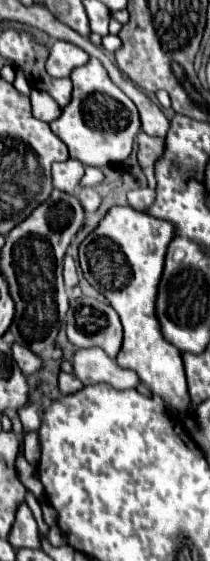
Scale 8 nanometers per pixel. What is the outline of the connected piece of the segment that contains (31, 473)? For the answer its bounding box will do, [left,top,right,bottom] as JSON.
[16,443,44,499]

